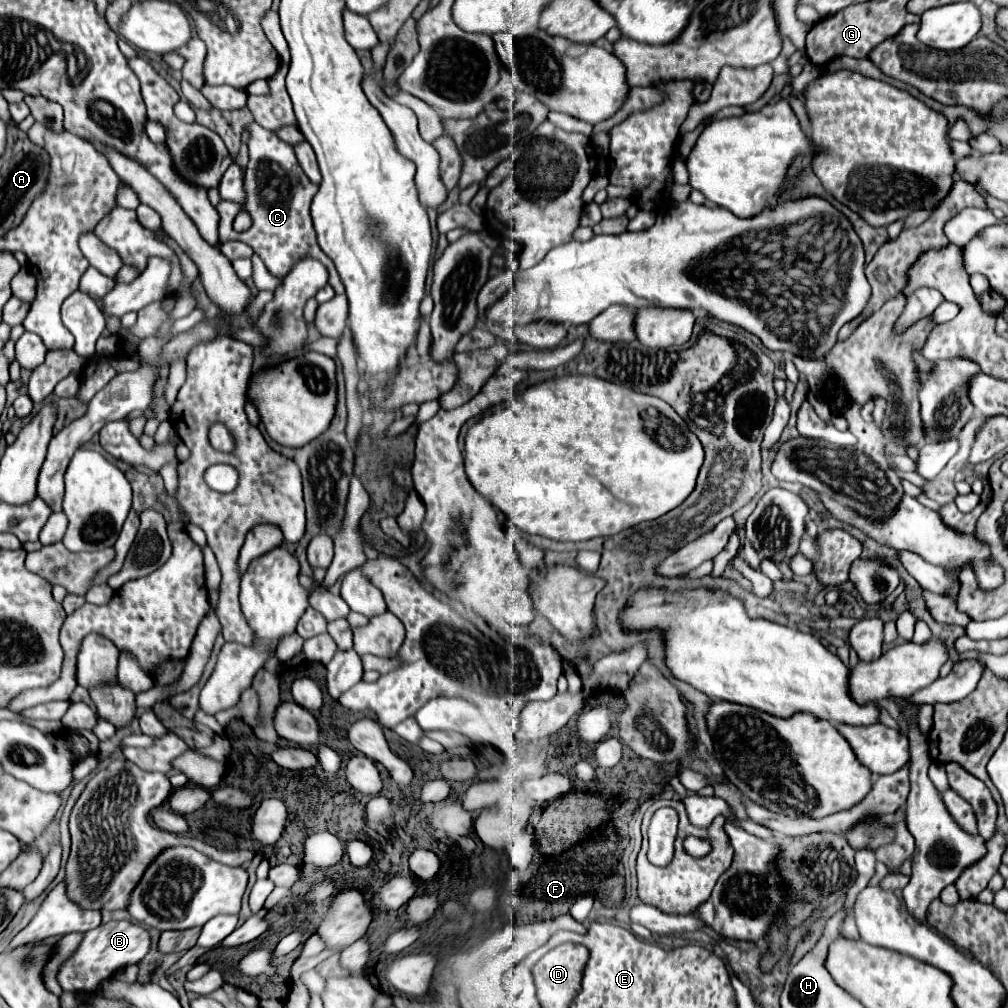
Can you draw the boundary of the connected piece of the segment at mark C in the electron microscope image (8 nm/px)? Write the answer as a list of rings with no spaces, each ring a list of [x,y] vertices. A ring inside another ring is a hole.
[[[252,123],[248,131],[250,131],[250,141],[248,141],[250,161],[244,171],[246,199],[242,205],[232,201],[222,201],[216,205],[216,211],[220,217],[220,225],[218,225],[220,243],[236,239],[250,245],[254,253],[264,261],[268,271],[276,277],[286,277],[300,259],[306,259],[306,257],[318,259],[320,263],[326,265],[330,273],[330,285],[334,287],[334,291],[344,293],[344,285],[338,277],[338,271],[332,259],[326,257],[326,253],[316,243],[316,231],[310,217],[310,203],[314,193],[318,191],[318,185],[308,181],[308,177],[300,169],[298,159],[292,151],[292,145],[284,143],[276,133],[260,127],[258,123]],[[240,211],[246,211],[252,219],[250,229],[242,233],[234,231],[232,227]]]

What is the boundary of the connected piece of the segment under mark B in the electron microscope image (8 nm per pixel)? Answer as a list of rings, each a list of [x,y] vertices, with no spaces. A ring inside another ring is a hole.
[[[126,919],[108,921],[84,933],[78,949],[72,953],[74,957],[68,957],[64,961],[64,965],[58,969],[56,979],[64,991],[92,995],[98,991],[102,981],[110,979],[116,971],[128,965],[140,963],[148,953],[150,953],[150,933],[142,925],[126,921]]]

